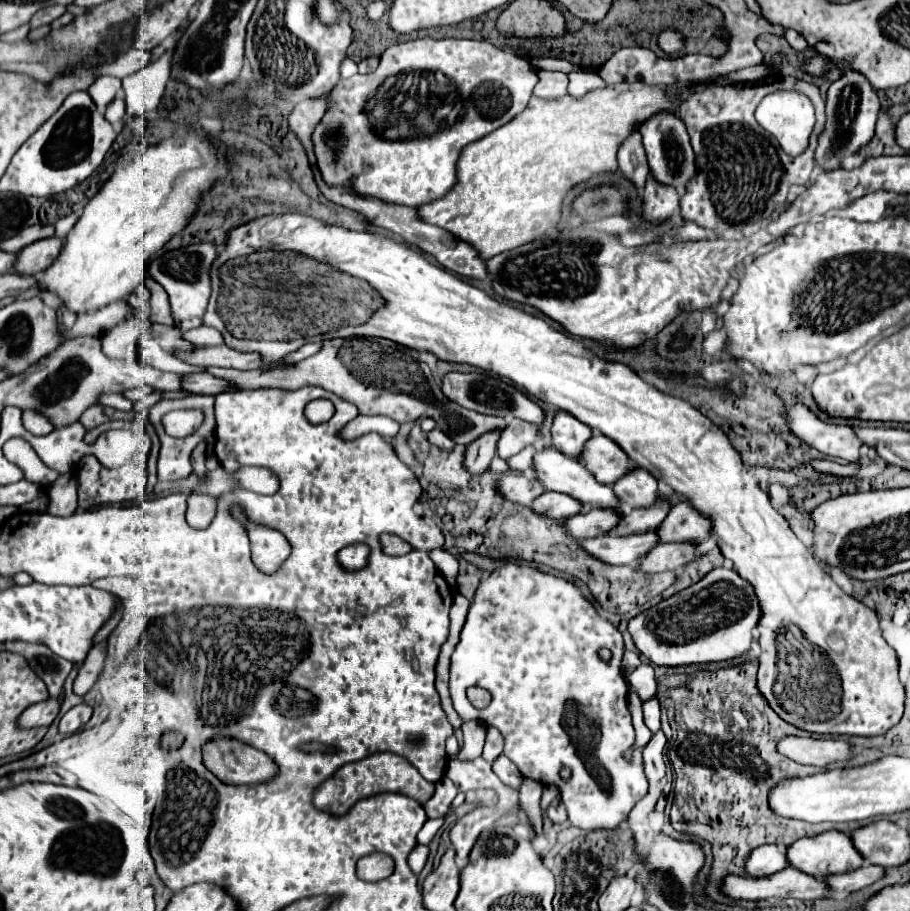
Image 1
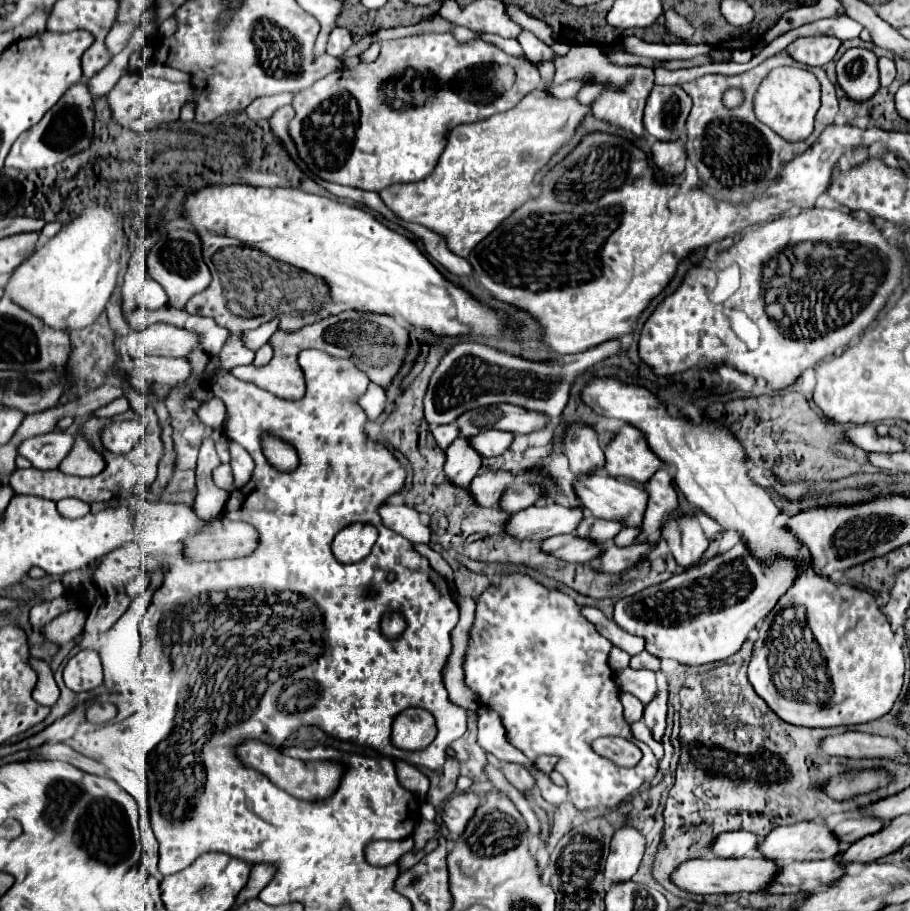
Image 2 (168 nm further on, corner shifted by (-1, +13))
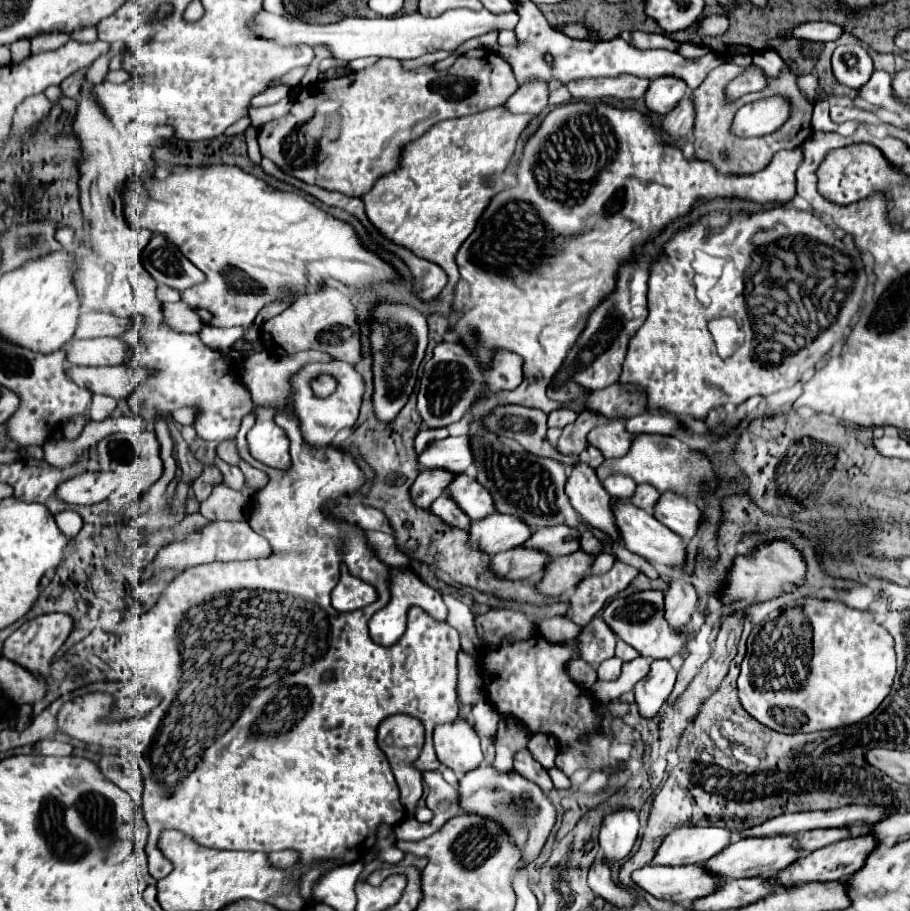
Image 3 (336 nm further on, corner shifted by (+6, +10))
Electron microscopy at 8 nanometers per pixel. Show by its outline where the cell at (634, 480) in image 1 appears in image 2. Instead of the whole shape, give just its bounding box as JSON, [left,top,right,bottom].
[634,468,678,542]

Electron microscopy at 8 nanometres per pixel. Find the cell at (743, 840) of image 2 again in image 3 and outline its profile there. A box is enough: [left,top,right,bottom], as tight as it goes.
[653,827,733,865]

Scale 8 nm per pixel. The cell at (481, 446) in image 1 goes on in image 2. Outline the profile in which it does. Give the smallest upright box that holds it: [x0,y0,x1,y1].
[444,438,482,486]

